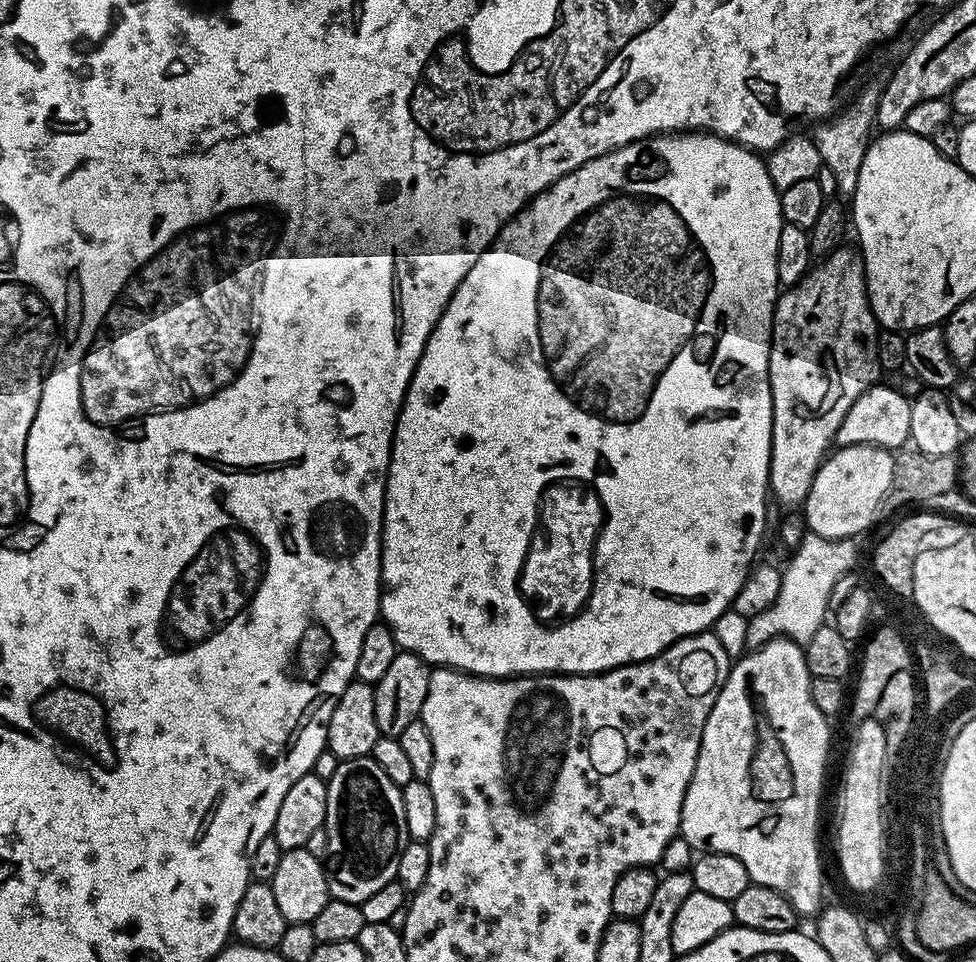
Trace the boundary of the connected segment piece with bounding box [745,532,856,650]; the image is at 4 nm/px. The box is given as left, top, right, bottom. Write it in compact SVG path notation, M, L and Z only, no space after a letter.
M805 533L793 551L793 558L783 569L781 586L774 603L756 617L747 621L746 642L755 650L766 642L779 638L808 644L814 632L825 623L828 614L830 590L842 574L855 569L856 542L853 539L826 539L820 535Z

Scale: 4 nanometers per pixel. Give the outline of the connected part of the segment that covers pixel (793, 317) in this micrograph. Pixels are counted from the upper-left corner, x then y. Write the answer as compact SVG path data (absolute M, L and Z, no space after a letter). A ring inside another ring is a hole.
M841 246L836 248L819 262L813 263L806 275L797 284L785 287L777 295L776 309L772 315L772 349L770 350L770 366L768 367L770 390L772 391L772 457L768 467L768 482L771 495L774 500L776 496L778 503L785 504L788 508L794 507L795 504L796 507L803 505L804 499L808 497L810 486L816 477L816 471L824 463L830 449L833 447L838 434L838 426L842 426L842 418L846 418L850 406L854 406L854 402L858 402L858 398L863 392L881 379L882 369L878 362L877 339L878 325L876 315L872 312L871 306L868 305L868 283L864 277L864 262L855 247Z

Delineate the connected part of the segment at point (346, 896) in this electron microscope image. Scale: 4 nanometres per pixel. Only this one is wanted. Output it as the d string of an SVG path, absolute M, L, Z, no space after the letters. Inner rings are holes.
M371 756L341 760L338 770L334 770L334 778L328 780L323 826L328 839L328 855L322 861L331 899L359 905L366 902L370 894L382 890L382 886L396 880L398 862L402 859L402 850L409 841L400 789L401 785L390 782L382 766L378 766L378 762L374 762Z

